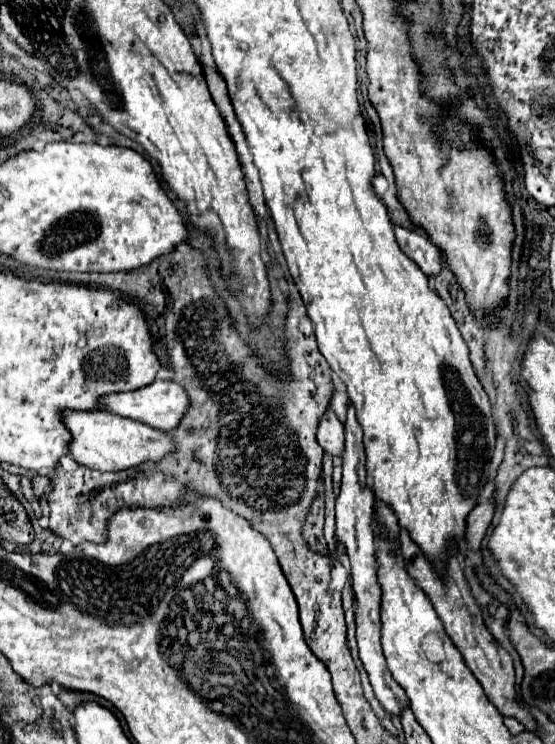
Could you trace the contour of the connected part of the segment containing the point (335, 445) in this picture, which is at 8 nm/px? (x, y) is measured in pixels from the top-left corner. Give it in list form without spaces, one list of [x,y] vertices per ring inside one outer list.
[[[326,410],[326,414],[320,418],[318,444],[332,456],[340,456],[344,452],[344,424],[332,410]]]

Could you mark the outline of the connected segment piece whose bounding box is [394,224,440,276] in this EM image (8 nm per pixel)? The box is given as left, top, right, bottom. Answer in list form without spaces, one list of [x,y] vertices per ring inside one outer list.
[[[400,224],[394,226],[398,244],[402,252],[408,254],[426,276],[434,276],[440,272],[440,250],[424,236],[412,228],[404,228]]]

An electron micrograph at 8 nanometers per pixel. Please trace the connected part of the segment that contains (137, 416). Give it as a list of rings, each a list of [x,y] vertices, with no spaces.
[[[154,380],[152,384],[148,384],[144,388],[138,388],[138,390],[132,390],[132,392],[102,396],[100,398],[100,408],[104,412],[126,416],[130,420],[148,424],[150,428],[168,432],[168,430],[172,430],[172,428],[178,426],[182,414],[186,412],[186,408],[188,408],[188,396],[186,396],[186,392],[184,392],[182,386],[178,386],[178,384],[170,382],[170,380]]]

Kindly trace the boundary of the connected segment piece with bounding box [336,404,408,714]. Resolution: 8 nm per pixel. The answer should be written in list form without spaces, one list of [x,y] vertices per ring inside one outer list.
[[[352,404],[348,406],[348,416],[346,416],[346,452],[342,458],[344,458],[344,474],[342,474],[342,490],[340,496],[336,498],[336,536],[340,542],[344,542],[352,564],[352,584],[356,592],[356,638],[360,648],[360,660],[364,664],[364,670],[368,672],[374,694],[382,702],[384,710],[388,714],[400,714],[402,708],[408,704],[408,698],[406,692],[398,688],[398,682],[394,682],[386,666],[386,658],[382,654],[382,644],[380,644],[382,588],[378,586],[378,564],[374,558],[376,546],[372,538],[374,532],[370,526],[376,498],[372,488],[366,484],[368,474],[366,474],[366,452],[362,444],[362,428],[358,426],[356,410]]]

